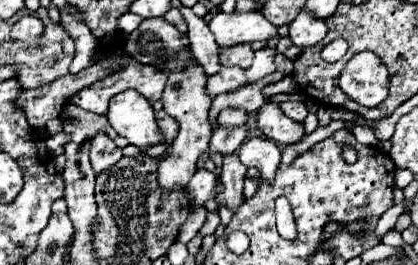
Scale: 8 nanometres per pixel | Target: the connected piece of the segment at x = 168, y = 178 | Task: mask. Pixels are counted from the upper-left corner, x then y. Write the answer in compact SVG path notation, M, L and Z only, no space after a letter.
M192 60L190 68L168 74L168 82L166 82L166 88L162 94L162 104L164 104L166 114L170 114L178 122L178 136L168 146L170 152L158 162L156 178L158 178L160 188L166 192L170 192L174 188L184 188L190 182L190 178L196 172L196 160L208 148L210 132L212 132L210 118L208 118L212 96L206 90L206 82L208 82L208 74L196 60Z

